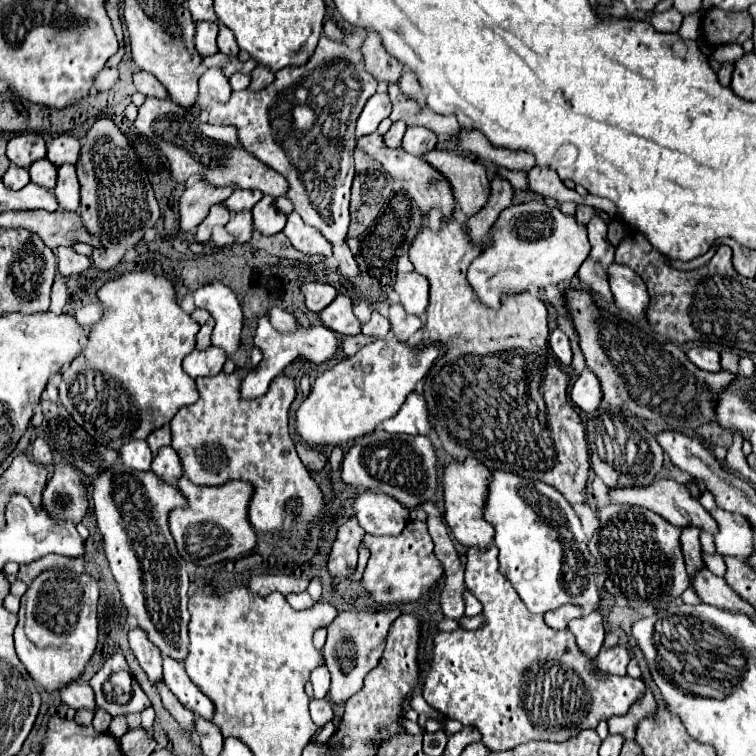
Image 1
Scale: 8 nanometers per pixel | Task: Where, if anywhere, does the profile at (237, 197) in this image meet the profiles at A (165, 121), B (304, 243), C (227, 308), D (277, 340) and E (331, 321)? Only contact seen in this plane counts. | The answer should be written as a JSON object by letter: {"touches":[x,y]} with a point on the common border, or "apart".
{"A":{"touches":[251,189]},"B":"apart","C":"apart","D":"apart","E":"apart"}

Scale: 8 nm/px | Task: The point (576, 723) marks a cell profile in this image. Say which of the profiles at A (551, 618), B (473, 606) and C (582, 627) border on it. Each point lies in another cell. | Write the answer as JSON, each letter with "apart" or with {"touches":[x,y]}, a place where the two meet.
{"A":{"touches":[552,627]},"B":{"touches":[476,598]},"C":{"touches":[577,644]}}

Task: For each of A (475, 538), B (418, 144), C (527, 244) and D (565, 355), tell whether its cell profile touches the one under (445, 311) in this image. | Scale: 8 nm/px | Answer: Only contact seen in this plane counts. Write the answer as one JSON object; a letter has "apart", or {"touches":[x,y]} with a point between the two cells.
{"A":{"touches":[475,459]},"B":"apart","C":{"touches":[477,294]},"D":{"touches":[555,359]}}

